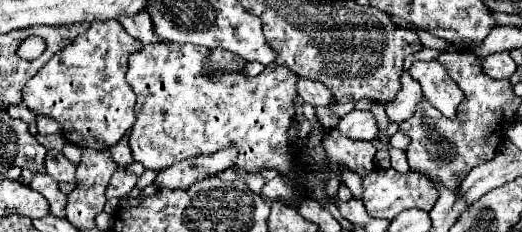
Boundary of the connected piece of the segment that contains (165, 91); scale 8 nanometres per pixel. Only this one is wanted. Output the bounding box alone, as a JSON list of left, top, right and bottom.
[127,42,301,184]

